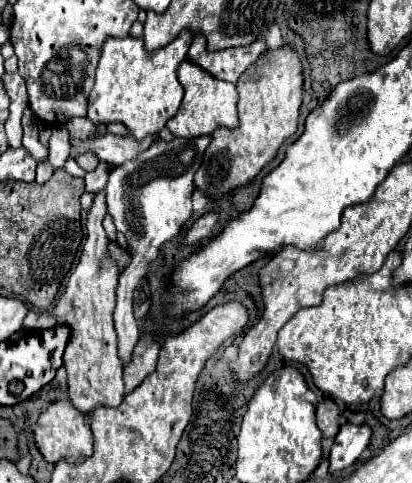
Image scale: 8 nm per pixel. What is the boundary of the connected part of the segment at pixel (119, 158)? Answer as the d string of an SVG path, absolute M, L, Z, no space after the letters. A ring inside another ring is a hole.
M99 134L87 140L71 140L71 156L77 158L85 152L95 154L101 162L109 164L123 164L131 160L131 156L137 156L139 152L147 150L153 144L153 136L147 136L147 140L131 140L129 136L113 136L113 134Z

